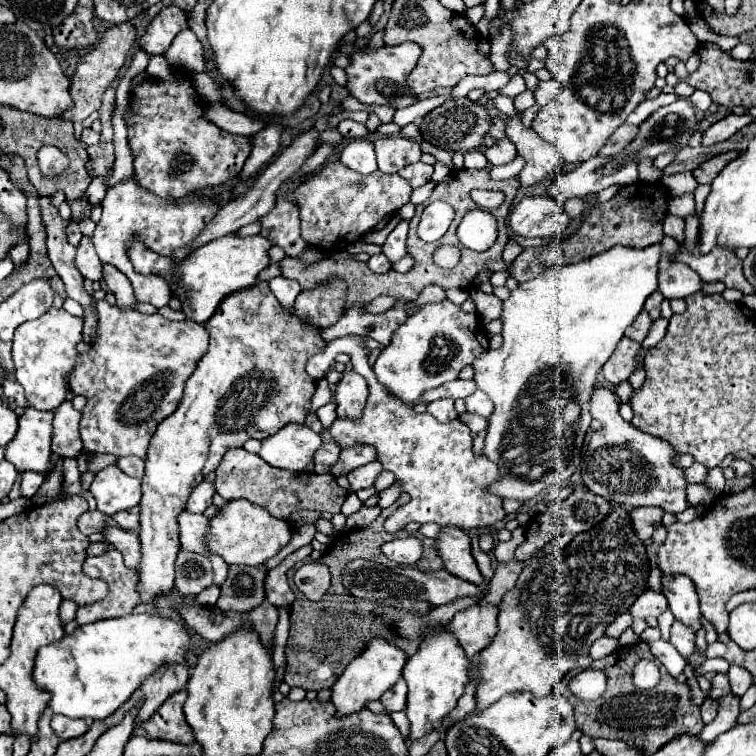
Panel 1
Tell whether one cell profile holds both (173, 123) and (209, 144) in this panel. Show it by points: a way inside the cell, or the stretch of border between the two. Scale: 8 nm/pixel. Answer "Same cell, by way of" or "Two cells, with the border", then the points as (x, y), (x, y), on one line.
Same cell, by way of (199, 144)

